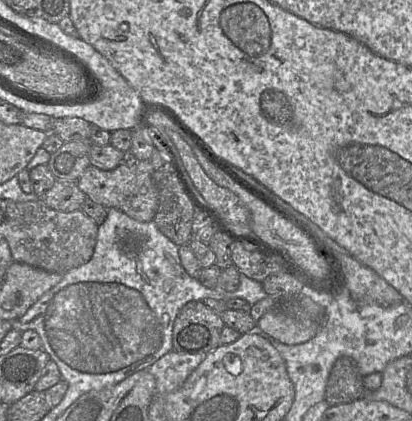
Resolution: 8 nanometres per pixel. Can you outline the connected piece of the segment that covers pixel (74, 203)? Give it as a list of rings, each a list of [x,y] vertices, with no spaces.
[[[56,180],[52,188],[39,196],[39,200],[52,209],[73,212],[81,209],[86,197],[86,194],[78,187],[77,182]]]

